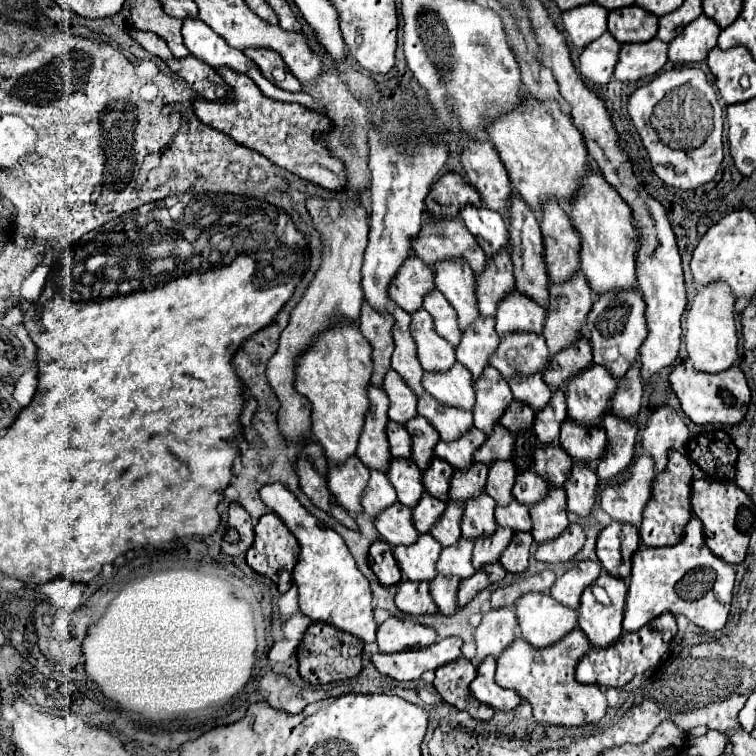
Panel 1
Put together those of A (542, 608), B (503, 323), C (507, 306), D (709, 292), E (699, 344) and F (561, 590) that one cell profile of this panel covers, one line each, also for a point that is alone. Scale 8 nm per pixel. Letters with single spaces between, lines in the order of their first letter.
A
B C
D E
F

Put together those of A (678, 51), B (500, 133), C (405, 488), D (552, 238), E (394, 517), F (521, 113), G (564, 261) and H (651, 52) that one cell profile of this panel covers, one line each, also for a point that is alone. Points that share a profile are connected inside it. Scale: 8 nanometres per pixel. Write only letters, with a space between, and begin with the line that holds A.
A
B F
C
D G
E
H

